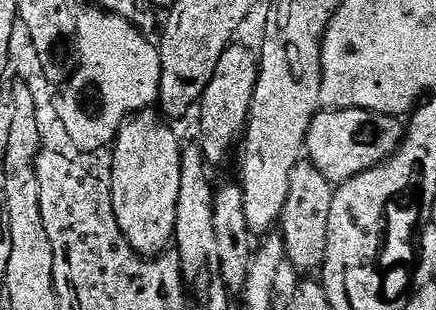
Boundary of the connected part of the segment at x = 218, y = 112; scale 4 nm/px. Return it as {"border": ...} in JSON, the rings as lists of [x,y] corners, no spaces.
{"border":[[[230,44],[223,52],[223,56],[219,60],[219,68],[215,68],[215,76],[211,76],[211,84],[207,84],[199,103],[199,114],[201,110],[201,139],[199,139],[199,145],[201,153],[205,155],[205,161],[210,167],[221,166],[232,156],[233,145],[236,142],[238,145],[239,139],[244,135],[245,128],[249,124],[249,109],[257,87],[259,58],[254,51],[252,54],[247,47],[237,45]]]}

